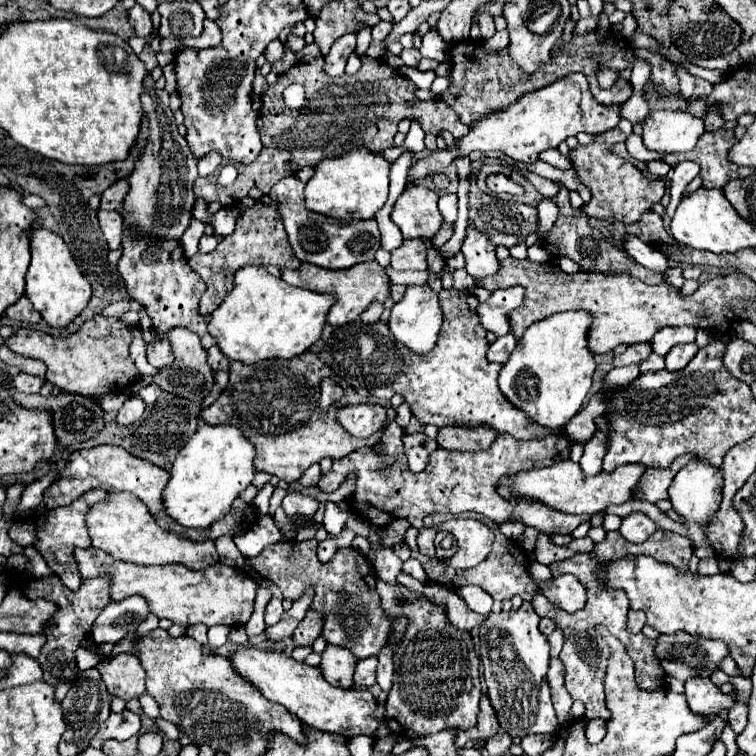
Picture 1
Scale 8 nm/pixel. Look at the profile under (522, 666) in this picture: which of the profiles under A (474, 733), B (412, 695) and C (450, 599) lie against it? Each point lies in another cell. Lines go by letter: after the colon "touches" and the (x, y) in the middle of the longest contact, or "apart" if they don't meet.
A: touches (494, 711)
B: touches (478, 654)
C: touches (484, 621)

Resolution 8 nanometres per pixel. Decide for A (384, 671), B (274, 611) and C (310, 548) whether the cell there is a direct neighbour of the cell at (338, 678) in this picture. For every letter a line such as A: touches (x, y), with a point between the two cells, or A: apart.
A: apart
B: apart
C: touches (344, 647)

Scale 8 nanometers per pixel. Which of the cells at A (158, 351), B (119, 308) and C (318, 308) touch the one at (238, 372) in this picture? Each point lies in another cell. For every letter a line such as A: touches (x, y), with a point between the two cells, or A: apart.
A: apart
B: apart
C: touches (269, 358)

